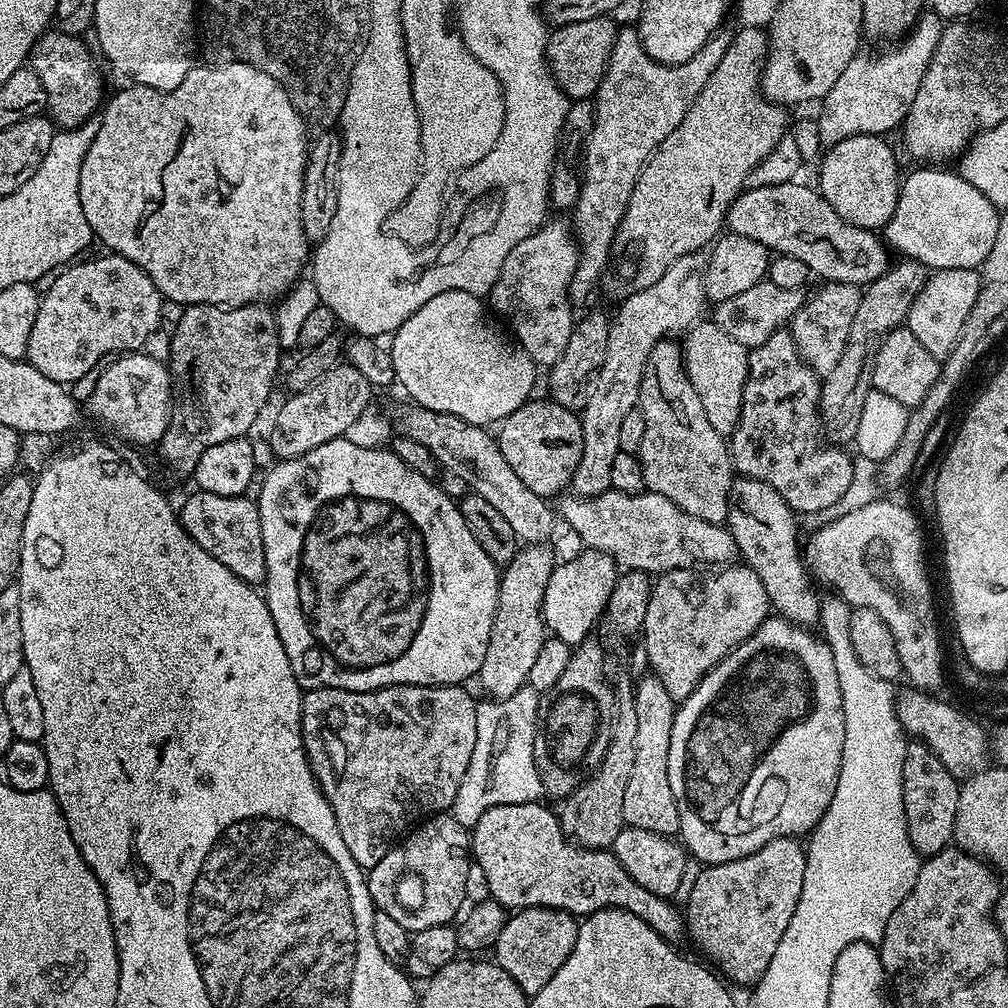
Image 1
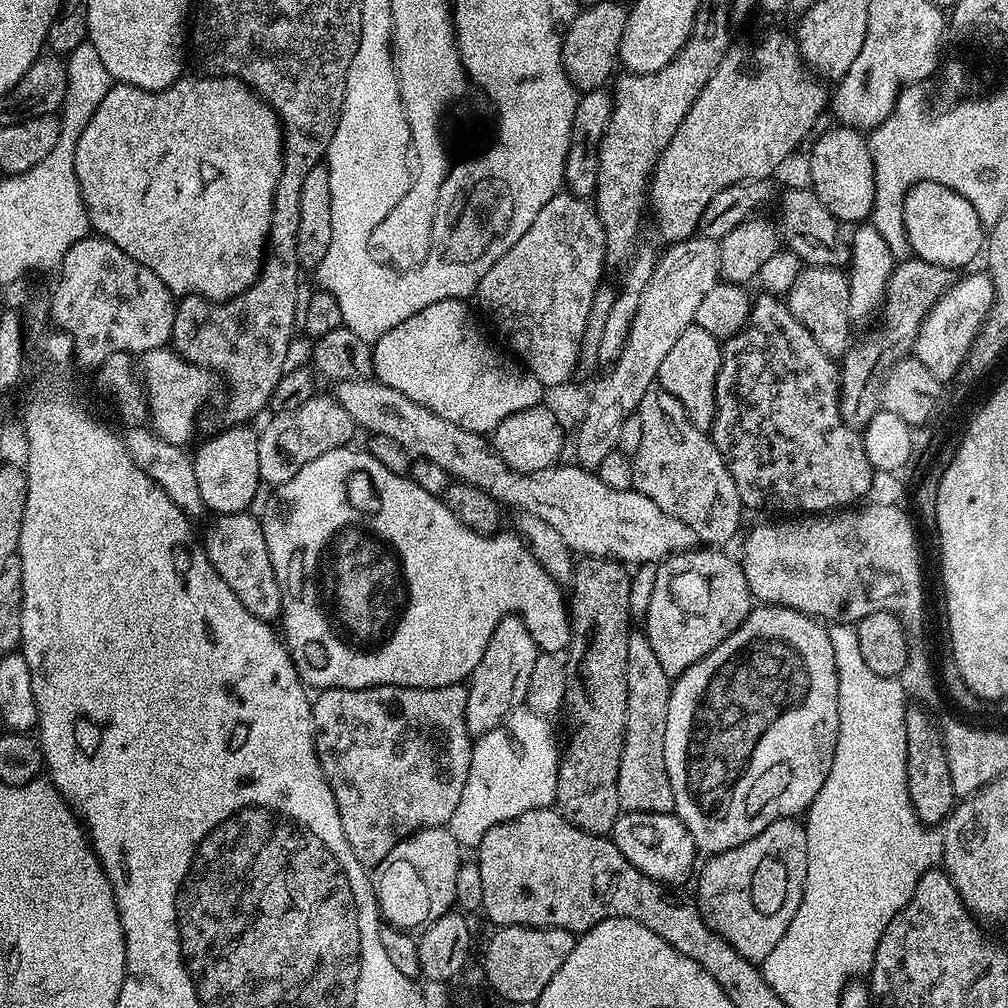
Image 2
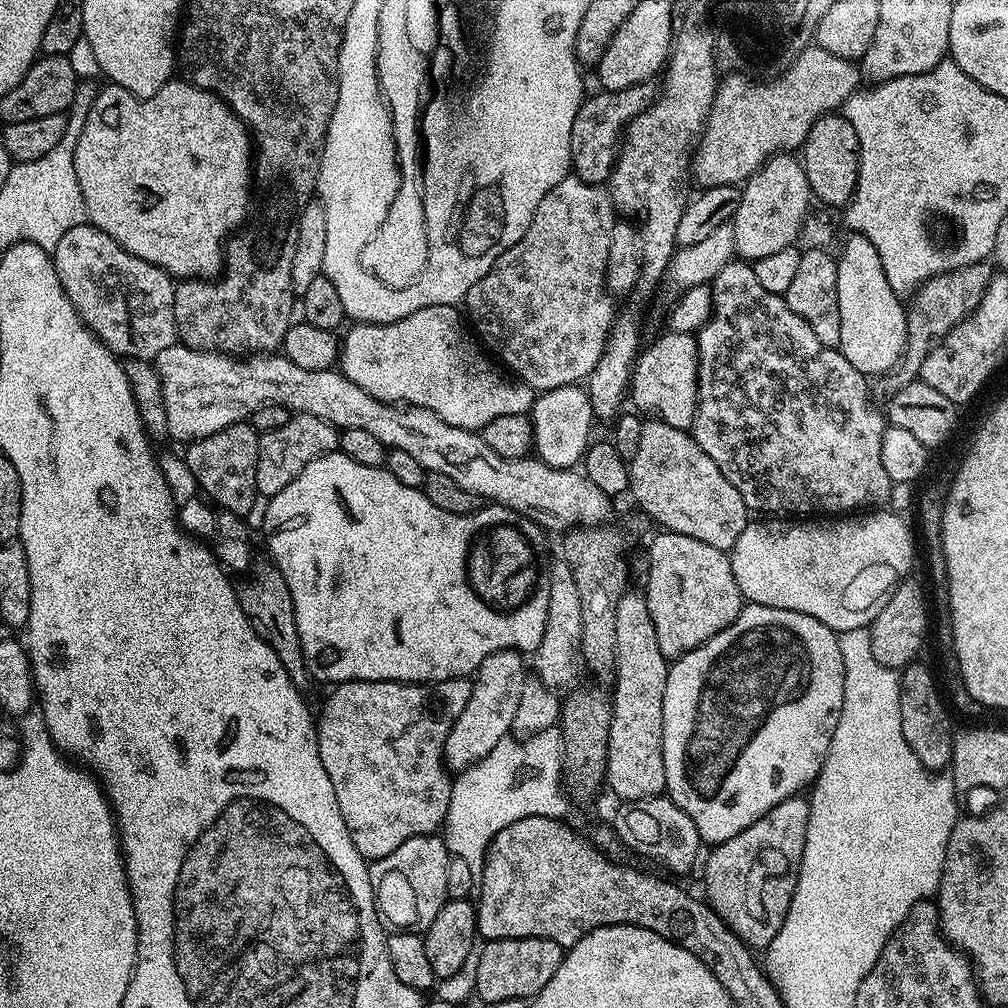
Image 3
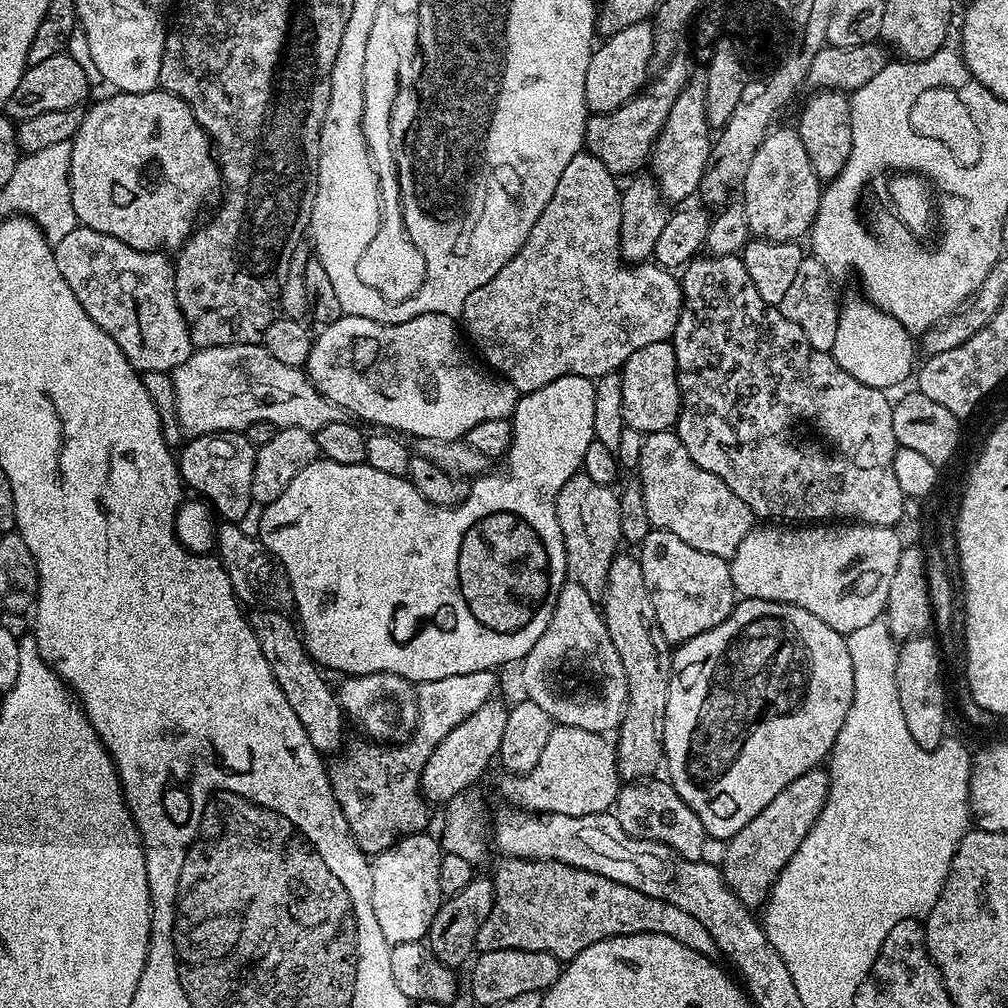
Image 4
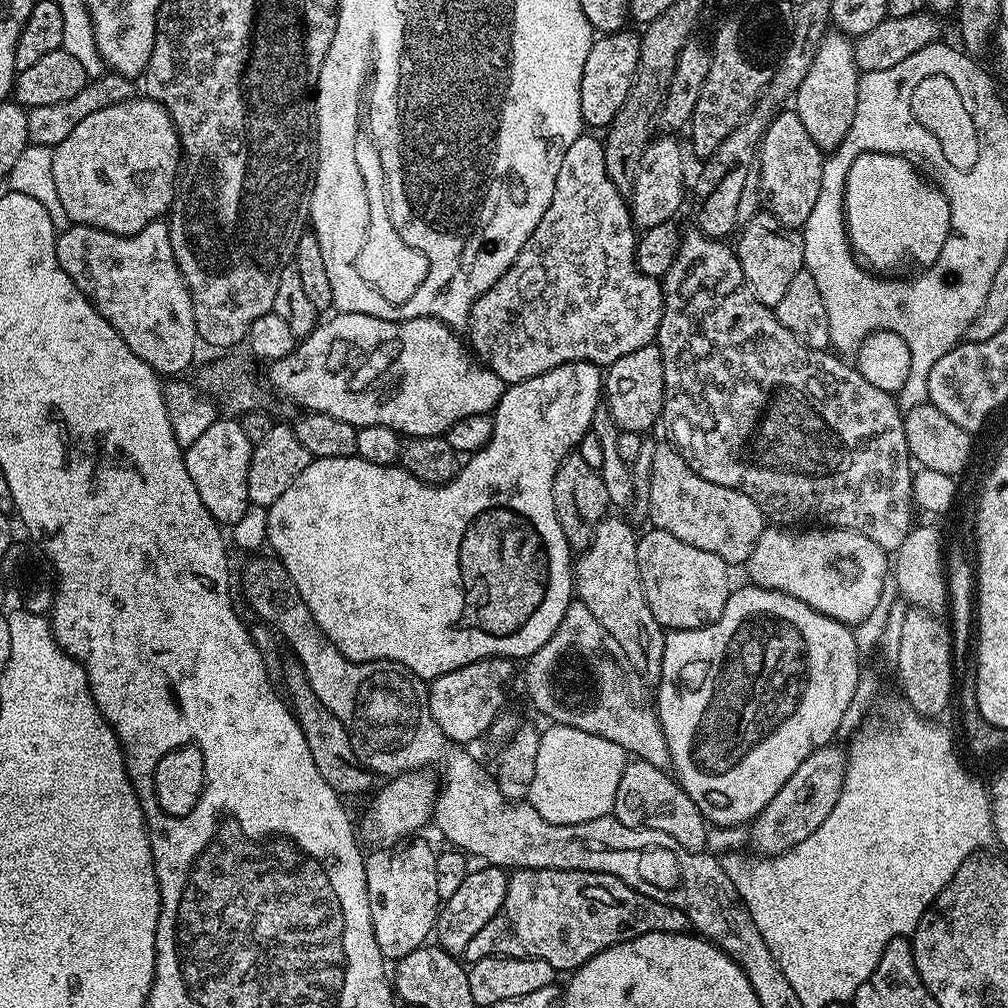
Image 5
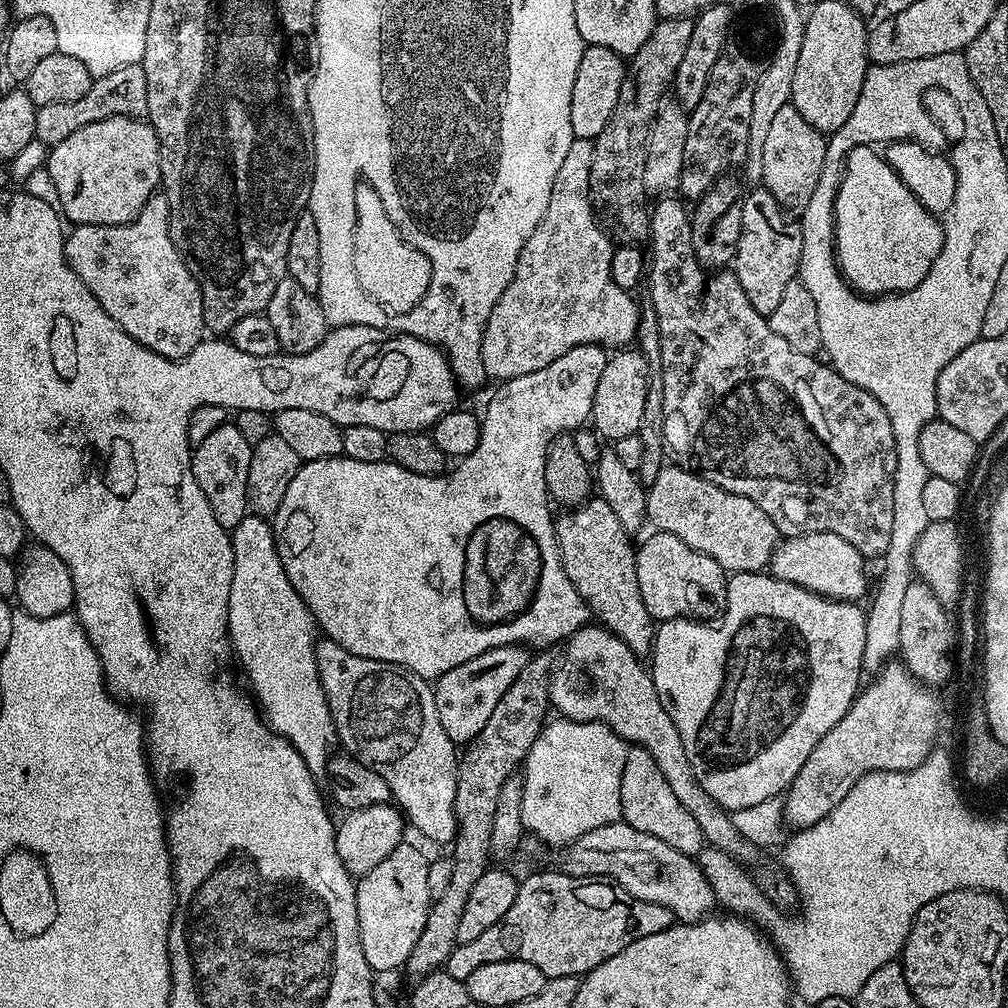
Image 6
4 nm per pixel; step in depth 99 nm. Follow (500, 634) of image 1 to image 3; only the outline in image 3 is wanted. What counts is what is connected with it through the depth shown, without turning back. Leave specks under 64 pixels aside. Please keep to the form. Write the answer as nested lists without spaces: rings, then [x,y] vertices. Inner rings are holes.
[[[503,648],[487,656],[476,669],[470,702],[466,702],[466,710],[458,714],[458,722],[454,722],[444,747],[444,763],[453,773],[465,772],[486,758],[486,754],[490,754],[490,750],[494,750],[494,746],[512,732],[514,713],[520,705],[522,686],[526,682],[524,664],[526,668],[526,660],[521,653]]]

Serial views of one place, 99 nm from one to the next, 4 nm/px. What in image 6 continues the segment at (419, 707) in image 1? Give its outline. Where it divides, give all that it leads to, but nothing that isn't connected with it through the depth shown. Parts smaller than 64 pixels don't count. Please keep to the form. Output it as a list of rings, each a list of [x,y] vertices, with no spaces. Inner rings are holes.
[[[507,644],[486,650],[486,654],[478,654],[478,658],[470,658],[470,662],[462,662],[462,666],[454,666],[454,670],[446,670],[446,674],[439,676],[434,684],[438,722],[442,722],[442,730],[446,730],[448,737],[454,742],[467,742],[476,737],[490,714],[494,714],[502,694],[526,670],[529,659],[527,647]]]

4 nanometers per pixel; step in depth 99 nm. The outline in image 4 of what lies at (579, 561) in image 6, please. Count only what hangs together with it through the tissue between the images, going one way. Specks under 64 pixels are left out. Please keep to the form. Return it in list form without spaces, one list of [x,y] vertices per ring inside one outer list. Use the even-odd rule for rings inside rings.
[[[617,554],[613,558],[608,584],[602,593],[602,615],[610,642],[614,642],[618,658],[622,658],[628,687],[628,705],[614,733],[616,769],[621,781],[647,780],[657,775],[656,767],[659,764],[661,767],[664,760],[666,694],[670,690],[673,649],[658,626],[652,594],[642,578],[642,566],[635,555]]]

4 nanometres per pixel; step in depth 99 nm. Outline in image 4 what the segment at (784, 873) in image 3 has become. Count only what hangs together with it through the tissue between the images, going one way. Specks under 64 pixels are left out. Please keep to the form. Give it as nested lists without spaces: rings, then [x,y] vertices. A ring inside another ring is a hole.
[[[823,767],[811,768],[802,774],[802,778],[794,778],[794,782],[790,782],[790,786],[786,786],[786,790],[782,790],[782,794],[778,794],[762,814],[758,814],[758,818],[750,818],[738,834],[726,841],[722,863],[724,881],[743,904],[757,906],[767,901],[778,874],[782,874],[786,862],[794,858],[798,846],[802,846],[802,838],[810,834],[818,814],[822,814],[827,797],[827,771]]]

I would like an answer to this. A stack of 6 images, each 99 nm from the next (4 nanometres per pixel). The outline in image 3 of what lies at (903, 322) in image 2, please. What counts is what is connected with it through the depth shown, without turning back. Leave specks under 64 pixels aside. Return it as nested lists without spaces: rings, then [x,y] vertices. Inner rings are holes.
[[[981,262],[938,274],[916,289],[911,297],[912,305],[909,303],[906,308],[908,341],[905,344],[904,354],[900,357],[899,365],[895,370],[881,375],[875,381],[877,384],[874,384],[874,392],[877,397],[880,395],[884,396],[883,398],[890,398],[895,392],[902,390],[902,386],[919,377],[922,362],[926,362],[926,354],[930,354],[935,344],[939,344],[946,334],[950,334],[950,330],[954,330],[954,326],[961,324],[968,314],[976,309],[993,275],[993,265]]]

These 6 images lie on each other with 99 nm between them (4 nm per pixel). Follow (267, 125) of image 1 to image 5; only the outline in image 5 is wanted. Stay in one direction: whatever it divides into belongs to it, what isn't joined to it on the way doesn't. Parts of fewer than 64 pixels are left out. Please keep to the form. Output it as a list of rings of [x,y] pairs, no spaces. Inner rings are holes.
[[[133,98],[126,102],[118,102],[114,106],[106,106],[106,110],[98,110],[94,114],[89,114],[82,122],[78,122],[78,126],[74,126],[73,132],[58,147],[52,149],[52,157],[54,158],[54,187],[58,189],[58,199],[62,202],[62,210],[66,210],[72,224],[85,224],[119,236],[132,236],[150,222],[163,217],[171,209],[172,199],[176,197],[176,181],[182,163],[180,134],[166,109],[158,102],[147,98]]]

